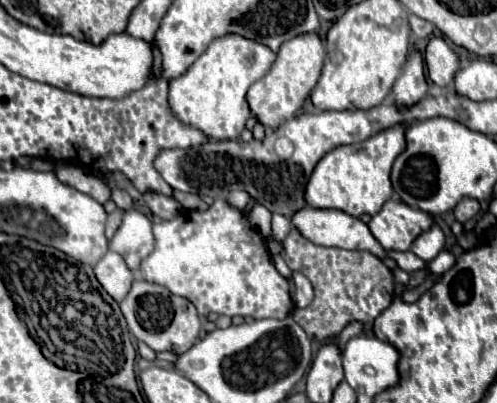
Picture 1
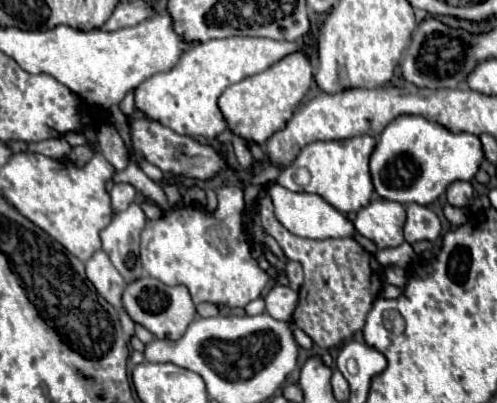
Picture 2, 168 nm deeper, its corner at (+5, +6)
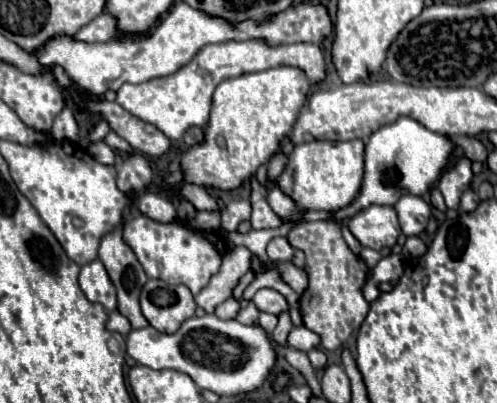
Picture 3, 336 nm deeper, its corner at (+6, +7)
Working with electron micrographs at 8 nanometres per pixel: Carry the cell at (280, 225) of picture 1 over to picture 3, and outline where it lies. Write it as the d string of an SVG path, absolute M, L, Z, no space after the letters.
M273 238L267 246L267 254L271 256L273 262L279 262L279 264L285 264L293 258L293 248L289 246L289 242L285 238Z

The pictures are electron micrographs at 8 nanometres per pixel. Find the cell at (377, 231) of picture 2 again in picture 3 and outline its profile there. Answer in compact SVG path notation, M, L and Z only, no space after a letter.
M369 206L367 210L359 210L349 220L349 230L361 246L373 250L391 248L401 232L397 212L391 206Z

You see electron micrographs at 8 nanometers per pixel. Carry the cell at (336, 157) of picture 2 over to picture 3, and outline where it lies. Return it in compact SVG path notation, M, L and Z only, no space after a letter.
M363 140L349 142L307 142L295 146L283 174L277 178L277 186L289 192L297 204L305 210L337 212L347 208L359 194L363 182Z

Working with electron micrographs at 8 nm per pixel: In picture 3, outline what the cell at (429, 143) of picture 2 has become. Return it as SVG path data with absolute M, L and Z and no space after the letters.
M401 116L395 122L381 126L377 132L371 134L369 142L365 144L365 178L361 192L353 204L335 212L335 218L343 220L373 204L393 206L405 194L423 196L437 184L445 168L451 164L453 152L455 144L449 136L431 132L409 116Z

